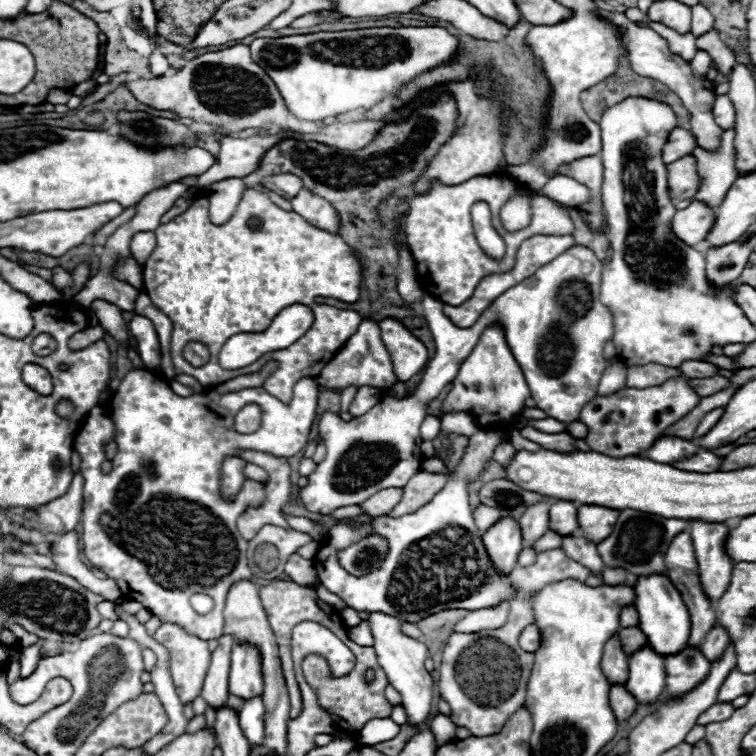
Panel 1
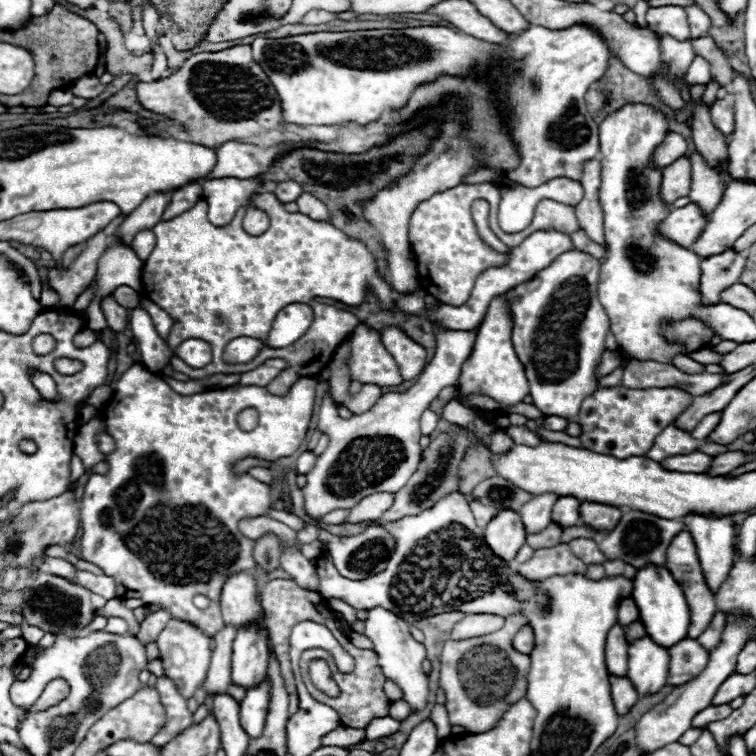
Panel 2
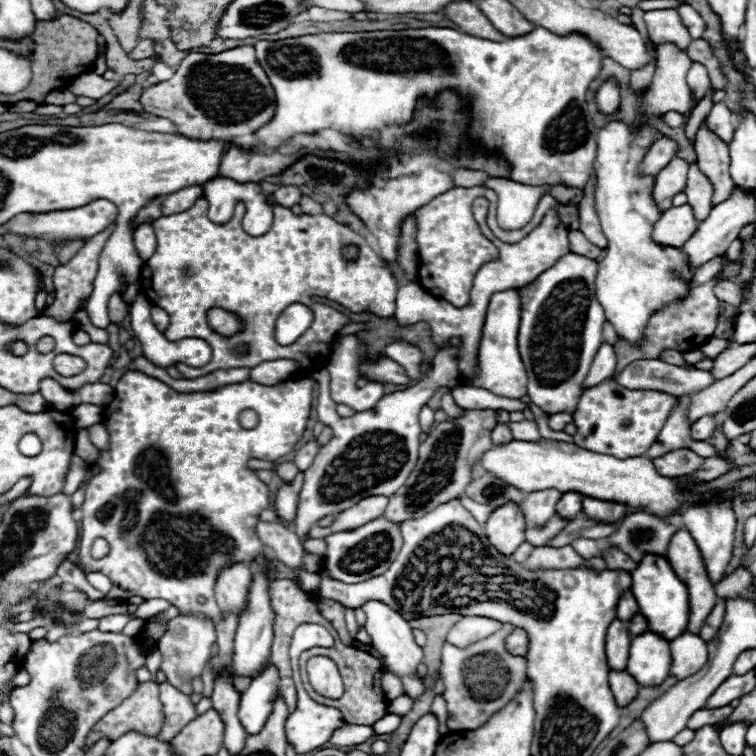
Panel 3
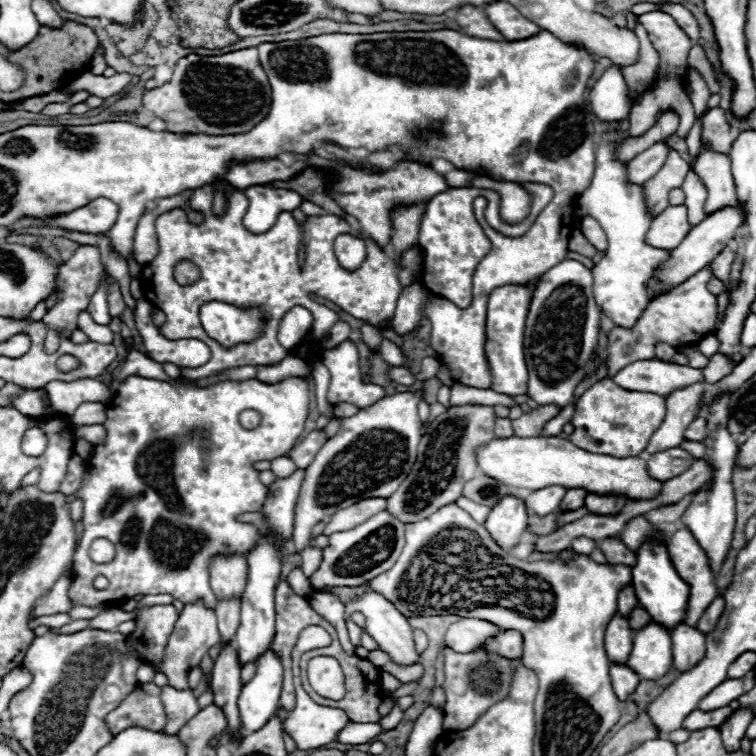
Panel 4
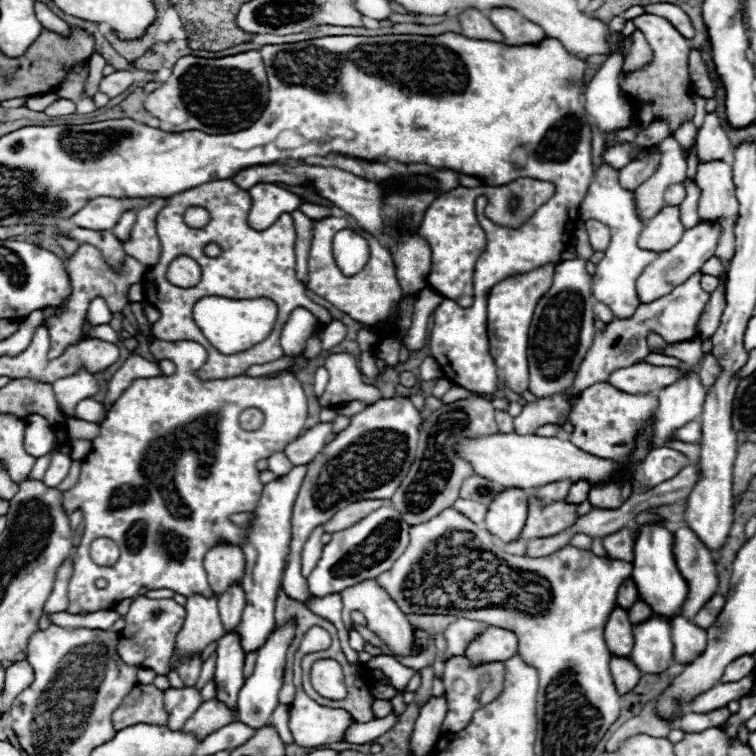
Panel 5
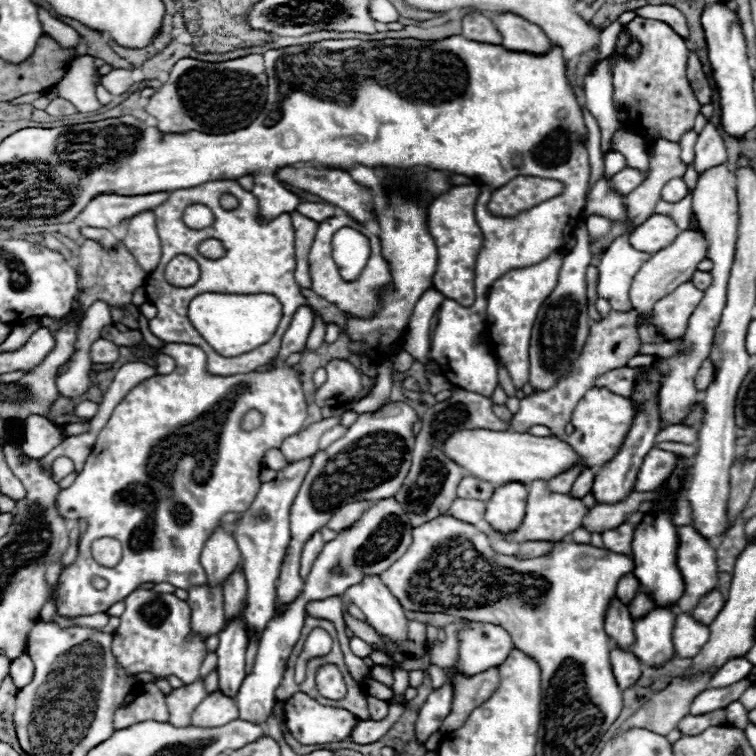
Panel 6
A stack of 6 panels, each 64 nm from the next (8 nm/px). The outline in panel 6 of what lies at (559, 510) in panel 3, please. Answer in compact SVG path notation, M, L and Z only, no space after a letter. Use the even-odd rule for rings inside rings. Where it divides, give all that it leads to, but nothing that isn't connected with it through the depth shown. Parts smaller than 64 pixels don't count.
M584 470L584 472L576 478L570 494L572 494L574 498L584 498L584 496L592 490L592 484L594 484L594 474L592 474L592 470Z

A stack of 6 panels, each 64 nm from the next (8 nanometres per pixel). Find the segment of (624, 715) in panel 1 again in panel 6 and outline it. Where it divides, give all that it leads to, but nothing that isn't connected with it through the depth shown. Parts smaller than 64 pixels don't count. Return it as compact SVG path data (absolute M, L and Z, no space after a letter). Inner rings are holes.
M612 648L610 664L612 664L614 678L622 690L636 684L636 680L642 674L642 664L636 660L636 656L632 652L616 652L616 648Z

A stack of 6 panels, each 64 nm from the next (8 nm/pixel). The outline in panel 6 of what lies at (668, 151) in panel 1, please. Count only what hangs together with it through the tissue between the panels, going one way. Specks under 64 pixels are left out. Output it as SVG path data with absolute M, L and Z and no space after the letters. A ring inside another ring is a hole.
M624 168L620 170L618 174L612 176L612 188L616 188L618 192L624 192L624 194L630 194L636 186L640 186L644 180L646 180L648 174L642 174L640 170L636 168Z

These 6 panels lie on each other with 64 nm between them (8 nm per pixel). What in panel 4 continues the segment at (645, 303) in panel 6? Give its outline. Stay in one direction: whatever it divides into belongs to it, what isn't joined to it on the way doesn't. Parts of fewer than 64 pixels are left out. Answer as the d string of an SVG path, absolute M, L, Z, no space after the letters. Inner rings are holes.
M738 204L738 206L724 206L724 208L716 210L716 212L712 212L710 216L706 216L700 224L696 224L688 232L684 242L678 248L672 250L670 260L664 262L658 268L658 280L662 284L654 284L654 290L666 290L666 288L678 286L684 280L688 280L688 276L692 276L696 270L700 270L706 264L710 264L730 244L730 240L734 240L734 232L736 232L736 228L742 222L744 222L744 208L742 208L742 204Z

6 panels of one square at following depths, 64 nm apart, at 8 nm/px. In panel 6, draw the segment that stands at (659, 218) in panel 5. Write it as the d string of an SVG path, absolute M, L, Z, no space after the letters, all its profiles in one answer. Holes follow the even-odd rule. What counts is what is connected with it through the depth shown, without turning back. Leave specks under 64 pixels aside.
M654 214L644 224L636 228L636 234L632 234L632 246L640 248L640 252L658 252L660 248L666 248L678 238L680 230L676 222L670 216Z

